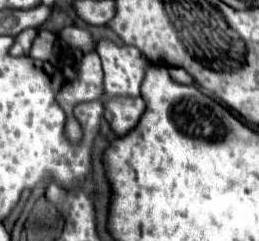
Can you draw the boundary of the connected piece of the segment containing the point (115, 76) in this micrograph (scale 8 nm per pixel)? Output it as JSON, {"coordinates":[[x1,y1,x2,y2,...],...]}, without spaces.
{"coordinates":[[102,40,98,54,104,66,104,90,108,96,140,96,140,84,148,68,148,60,134,46,116,46]]}

